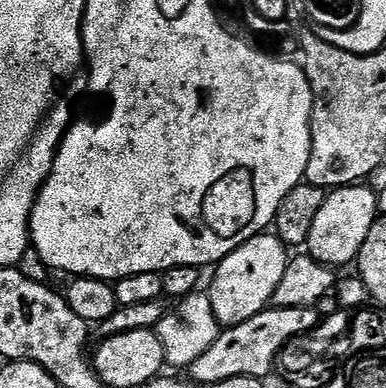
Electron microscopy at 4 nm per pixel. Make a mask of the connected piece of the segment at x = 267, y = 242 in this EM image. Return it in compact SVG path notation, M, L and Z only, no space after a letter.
M261 234L238 246L225 260L215 265L213 272L216 273L212 276L212 288L210 287L208 297L220 325L241 324L269 307L289 259L289 245L282 243L275 234Z

